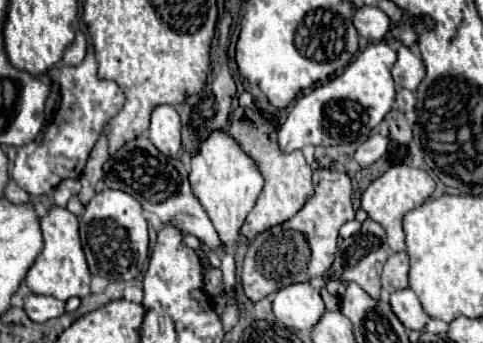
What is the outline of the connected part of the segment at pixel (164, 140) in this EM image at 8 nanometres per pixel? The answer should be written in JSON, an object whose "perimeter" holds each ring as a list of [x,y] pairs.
{"perimeter":[[[160,104],[152,110],[150,118],[150,140],[152,144],[168,156],[176,156],[180,150],[180,116],[174,106]]]}

